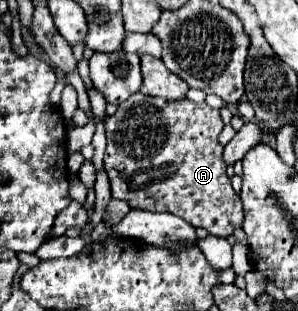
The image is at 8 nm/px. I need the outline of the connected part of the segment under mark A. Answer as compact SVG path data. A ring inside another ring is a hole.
M140 92L132 94L124 104L118 106L116 114L106 120L106 154L104 168L110 178L112 198L128 200L130 208L140 208L148 212L170 212L182 216L192 226L206 228L214 236L228 238L244 222L242 200L234 192L230 178L226 174L226 162L222 158L224 146L218 142L218 134L224 128L224 122L218 110L210 108L206 102L194 104L188 98L168 102L164 98L144 96ZM166 118L184 118L180 126L180 140L166 136Z

